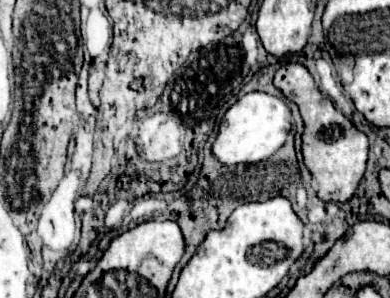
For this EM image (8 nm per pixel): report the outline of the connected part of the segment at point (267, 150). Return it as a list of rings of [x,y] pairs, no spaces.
[[[249,92],[241,96],[223,116],[219,124],[217,138],[211,146],[213,156],[225,164],[225,166],[235,166],[235,164],[257,164],[261,160],[267,160],[271,154],[275,154],[291,128],[289,122],[291,114],[287,104],[281,98],[275,98],[265,92]]]

